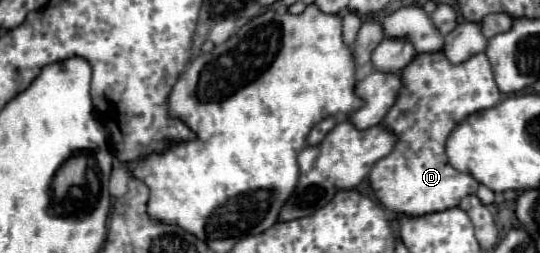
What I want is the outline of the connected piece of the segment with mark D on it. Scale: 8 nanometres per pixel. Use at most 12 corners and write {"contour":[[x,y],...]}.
{"contour":[[489,58],[401,70],[369,174],[397,214],[455,208],[479,182],[445,140],[501,100]]}

